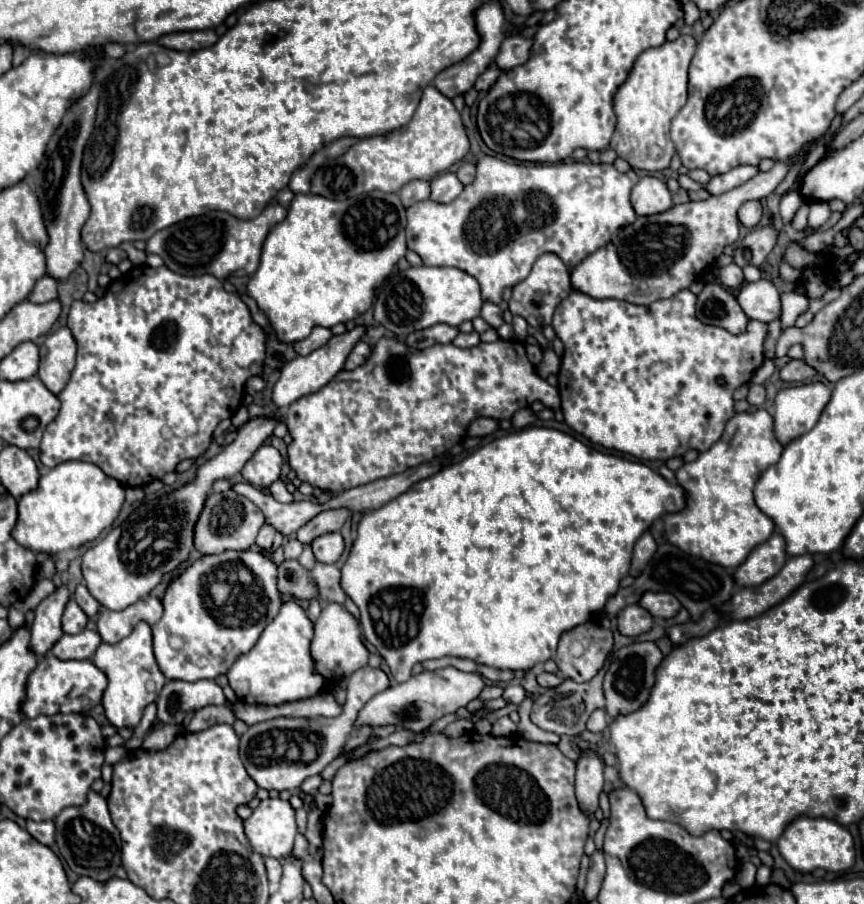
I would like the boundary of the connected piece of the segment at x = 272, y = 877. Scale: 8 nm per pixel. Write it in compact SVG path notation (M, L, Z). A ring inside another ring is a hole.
M266 857L264 861L266 861L266 871L268 871L268 881L270 881L272 887L274 887L274 885L280 883L280 877L282 877L282 865L280 865L280 861L274 859L274 857Z

